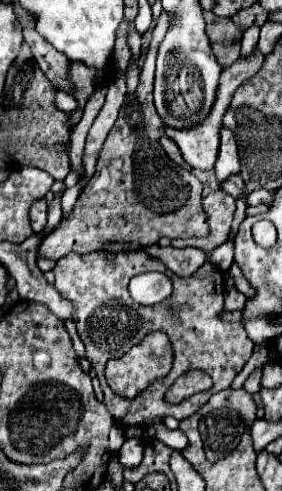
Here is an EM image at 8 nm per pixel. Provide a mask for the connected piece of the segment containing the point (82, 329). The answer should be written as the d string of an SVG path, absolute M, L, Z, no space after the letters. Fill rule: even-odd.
M144 250L118 253L95 251L88 254L70 252L56 262L54 274L56 274L54 286L64 296L68 296L68 300L74 300L74 308L78 308L78 312L74 312L74 324L86 346L86 356L96 368L98 380L104 390L104 402L110 408L110 414L122 426L132 426L132 424L148 426L152 420L164 418L164 416L176 416L178 420L192 416L214 392L230 388L234 376L242 370L246 360L252 356L254 342L246 336L244 326L240 322L220 320L220 312L224 310L224 274L212 262L204 262L196 270L196 274L188 278L180 278L168 272L168 268L158 258L148 256ZM148 270L158 270L168 274L174 284L174 290L172 290L172 296L160 304L136 306L128 294L128 282L136 274L142 274ZM152 330L160 330L170 338L170 344L174 348L174 362L172 362L170 374L160 380L160 392L154 386L148 386L144 394L136 398L116 396L108 388L104 377L106 362L114 356L122 356L126 348L138 344L138 340L142 340L142 336L146 336ZM194 368L204 370L208 376L212 376L214 380L212 390L184 398L178 404L166 402L166 392L170 390L174 380L178 380L182 374Z

